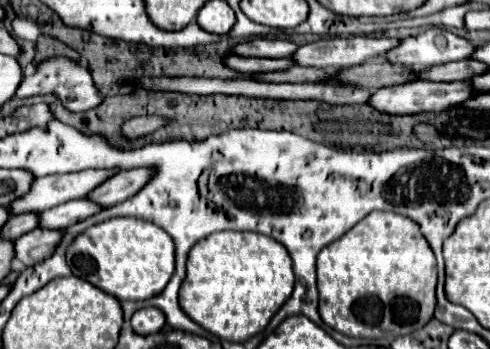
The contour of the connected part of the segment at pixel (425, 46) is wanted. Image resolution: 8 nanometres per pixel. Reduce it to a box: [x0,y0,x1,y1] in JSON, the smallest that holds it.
[384,27,474,69]

